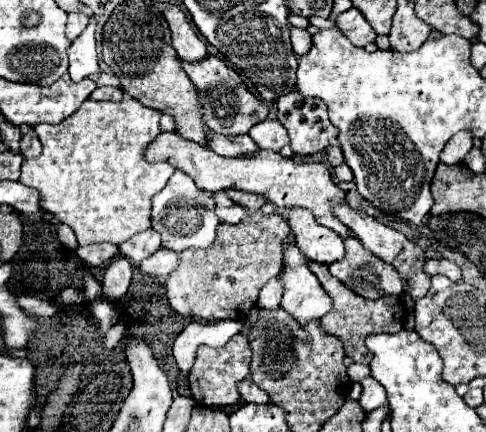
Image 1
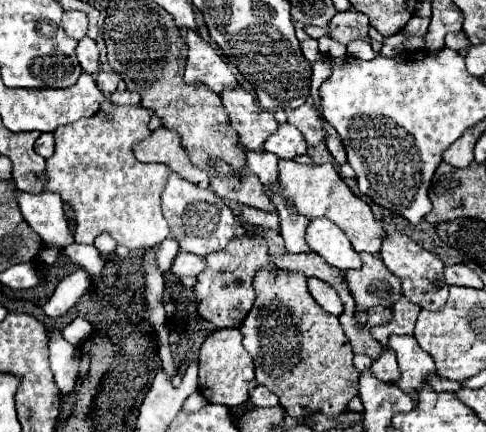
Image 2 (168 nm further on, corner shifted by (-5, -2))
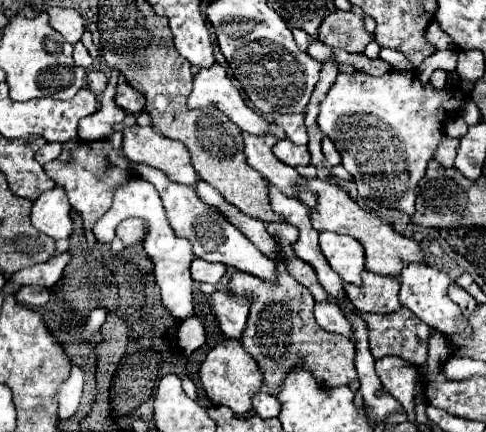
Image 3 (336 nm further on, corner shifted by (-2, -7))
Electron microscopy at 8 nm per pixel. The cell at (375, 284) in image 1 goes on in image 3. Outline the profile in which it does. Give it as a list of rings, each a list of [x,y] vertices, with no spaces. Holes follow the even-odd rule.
[[[370,271],[362,273],[364,285],[356,287],[346,283],[344,291],[358,311],[366,313],[394,313],[402,305],[398,301],[400,281],[394,277],[382,277]]]

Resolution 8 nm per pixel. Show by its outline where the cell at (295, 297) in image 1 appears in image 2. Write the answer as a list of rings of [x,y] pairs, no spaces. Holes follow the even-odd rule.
[[[307,278],[307,286],[309,286],[309,292],[315,298],[315,302],[321,308],[325,308],[325,312],[335,314],[335,316],[339,316],[343,312],[343,304],[341,304],[337,292],[329,284],[321,282],[319,278]]]

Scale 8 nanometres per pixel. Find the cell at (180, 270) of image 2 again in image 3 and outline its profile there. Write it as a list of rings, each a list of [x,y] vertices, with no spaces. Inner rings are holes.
[[[194,259],[190,271],[192,271],[192,279],[196,283],[212,283],[212,285],[216,285],[226,275],[226,265],[208,263],[204,259]]]

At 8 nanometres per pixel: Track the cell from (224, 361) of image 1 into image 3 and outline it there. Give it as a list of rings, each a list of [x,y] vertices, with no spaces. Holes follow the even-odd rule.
[[[226,339],[208,353],[206,361],[200,367],[200,381],[214,405],[224,405],[234,413],[244,415],[252,409],[252,395],[262,389],[262,371],[254,363],[254,357],[244,351],[242,343],[238,343],[236,339]]]

